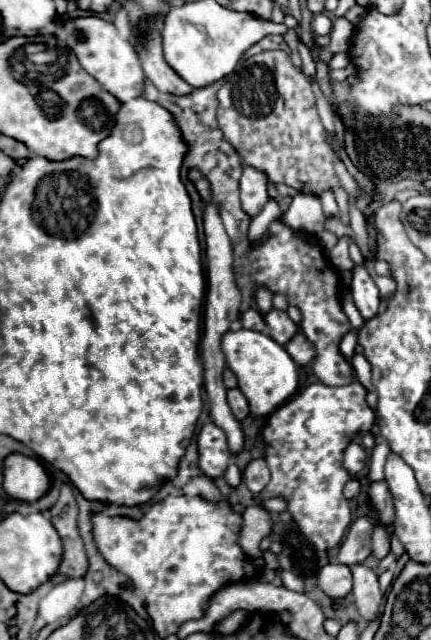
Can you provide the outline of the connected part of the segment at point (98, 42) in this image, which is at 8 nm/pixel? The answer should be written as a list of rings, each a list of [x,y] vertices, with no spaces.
[[[97,16],[65,20],[63,28],[57,34],[57,38],[59,38],[59,42],[69,46],[77,54],[81,66],[93,78],[97,78],[97,82],[101,82],[101,86],[109,94],[113,94],[119,102],[127,102],[127,100],[139,98],[143,94],[145,74],[143,74],[137,50],[129,40],[125,40],[119,34],[119,30],[111,22],[105,22],[105,20],[97,18]]]

